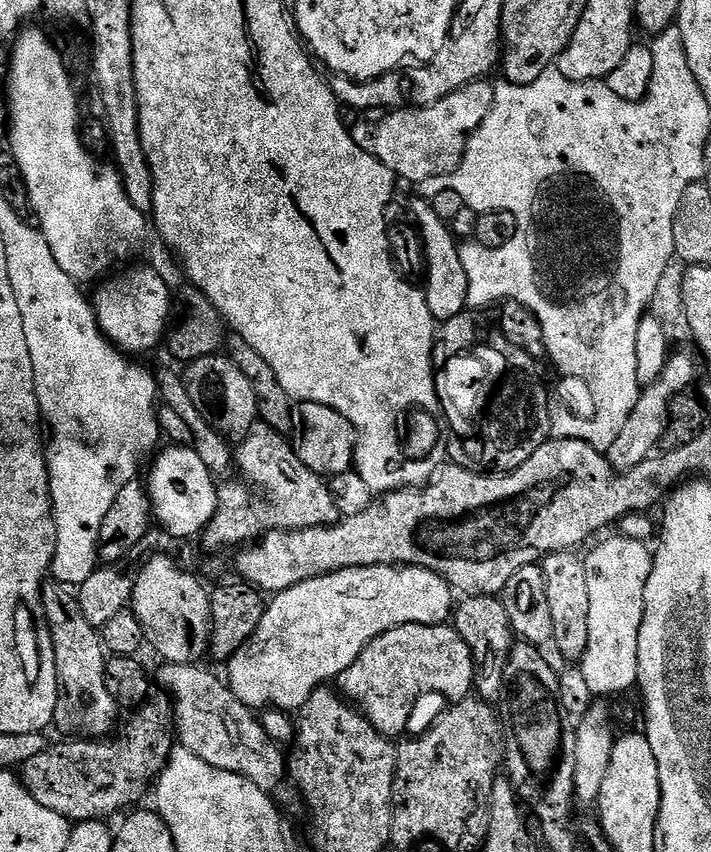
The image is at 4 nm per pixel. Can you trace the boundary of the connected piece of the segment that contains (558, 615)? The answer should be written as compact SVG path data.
M575 551L555 552L542 561L546 578L546 603L550 606L550 618L554 621L554 648L572 662L584 657L590 642L590 582L586 582L584 560L576 555Z

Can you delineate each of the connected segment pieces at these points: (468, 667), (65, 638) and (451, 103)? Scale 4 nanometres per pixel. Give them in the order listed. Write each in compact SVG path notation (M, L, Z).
M403 624L392 628L386 634L374 638L362 650L362 654L338 678L338 688L345 700L351 702L364 713L364 717L377 730L389 738L403 737L412 711L423 696L445 696L445 701L465 700L473 695L476 683L476 667L470 646L456 632L455 627L443 624Z
M54 579L44 581L44 617L52 631L52 645L56 659L56 677L60 687L60 701L56 703L55 723L61 724L72 738L98 740L113 735L116 715L122 709L114 702L106 686L106 666L109 657L101 633L82 614L79 595L69 585Z
M487 79L475 80L473 84L462 86L458 90L441 95L440 99L432 101L431 104L423 106L401 106L395 110L389 111L381 120L376 120L373 124L367 122L358 123L351 130L354 142L366 150L378 162L382 162L392 173L401 181L413 180L413 185L418 186L426 178L438 178L439 176L448 176L462 162L464 151L468 145L468 140L482 126L486 114L494 106L495 87Z

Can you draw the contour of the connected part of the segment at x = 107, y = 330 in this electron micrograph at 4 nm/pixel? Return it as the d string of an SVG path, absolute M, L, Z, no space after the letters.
M131 268L109 275L99 285L101 288L96 292L96 300L94 296L96 321L100 323L104 335L121 352L152 352L159 344L161 347L170 327L174 296L171 291L168 293L167 282L154 269Z

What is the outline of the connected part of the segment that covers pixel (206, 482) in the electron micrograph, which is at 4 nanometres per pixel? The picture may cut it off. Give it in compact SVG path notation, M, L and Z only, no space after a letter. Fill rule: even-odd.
M168 446L168 449L157 458L152 473L149 474L148 480L146 479L146 487L148 495L152 498L155 523L161 524L170 535L177 536L180 540L186 539L187 536L199 537L214 518L218 484L192 446Z

